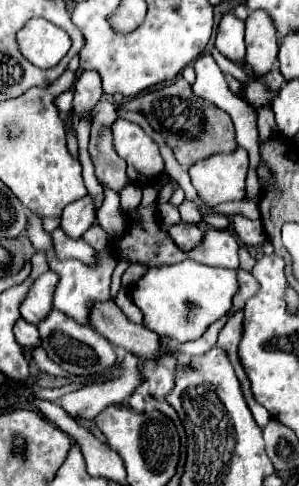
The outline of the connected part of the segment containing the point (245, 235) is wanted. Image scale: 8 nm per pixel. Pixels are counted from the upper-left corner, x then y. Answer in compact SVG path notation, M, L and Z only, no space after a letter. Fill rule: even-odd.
M236 213L236 215L232 215L232 225L234 225L236 235L248 249L254 249L254 247L258 247L258 243L266 241L260 221L252 221L252 219Z

